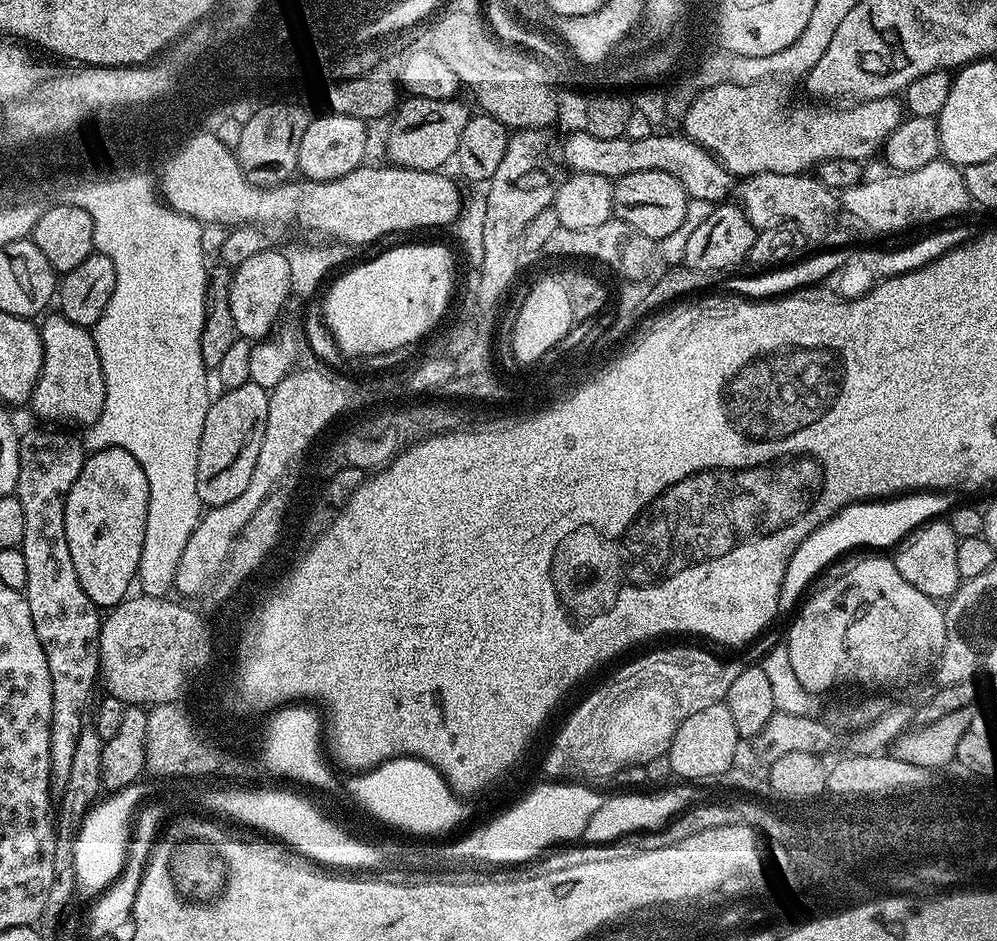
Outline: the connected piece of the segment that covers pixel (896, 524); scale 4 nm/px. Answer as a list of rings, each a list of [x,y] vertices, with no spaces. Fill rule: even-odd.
[[[918,490],[883,500],[860,501],[844,508],[815,528],[790,558],[779,591],[780,612],[791,613],[805,595],[804,590],[811,580],[842,554],[864,546],[870,547],[870,550],[886,550],[884,548],[888,546],[893,547],[921,524],[947,515],[959,503],[960,498],[957,496],[959,495],[952,490]]]

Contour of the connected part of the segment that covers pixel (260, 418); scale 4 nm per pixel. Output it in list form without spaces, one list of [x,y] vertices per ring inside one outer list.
[[[246,383],[237,388],[230,388],[219,393],[221,396],[211,401],[206,414],[206,426],[202,426],[202,438],[198,446],[198,498],[201,505],[208,508],[222,506],[242,494],[249,485],[258,452],[261,449],[262,438],[266,431],[266,414],[269,389],[254,383]]]

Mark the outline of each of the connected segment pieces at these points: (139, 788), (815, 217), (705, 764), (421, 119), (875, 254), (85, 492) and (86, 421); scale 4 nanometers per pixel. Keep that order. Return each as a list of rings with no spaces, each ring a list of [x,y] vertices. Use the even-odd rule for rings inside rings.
[[[144,782],[117,789],[93,804],[91,810],[81,820],[80,829],[76,832],[75,844],[72,847],[76,891],[79,897],[95,899],[105,892],[121,874],[125,858],[128,856],[131,824],[147,792],[148,788]]]
[[[763,172],[745,177],[741,184],[741,188],[740,185],[738,188],[738,203],[757,231],[781,225],[794,225],[809,243],[814,244],[831,234],[838,214],[840,215],[837,193],[810,174],[786,175]]]
[[[727,703],[708,706],[696,714],[690,714],[673,736],[666,759],[671,775],[681,776],[684,782],[700,782],[711,776],[723,777],[728,768],[737,763],[736,747],[742,744],[738,730],[734,730],[734,717]]]
[[[412,96],[408,101],[399,105],[398,111],[391,117],[390,123],[392,125],[388,128],[388,156],[393,165],[397,168],[413,168],[414,170],[422,170],[423,172],[438,172],[445,166],[444,163],[451,161],[455,157],[458,150],[458,138],[462,138],[462,130],[466,130],[466,122],[470,115],[470,109],[460,101],[460,98],[453,98],[451,100],[435,100],[434,98],[426,98],[425,96]]]
[[[955,224],[937,227],[932,230],[937,230],[937,232],[932,232],[929,236],[920,236],[913,244],[904,244],[901,248],[856,248],[852,253],[849,251],[838,266],[838,270],[828,275],[826,290],[832,296],[841,296],[843,300],[857,300],[859,296],[864,296],[871,288],[881,284],[884,280],[913,272],[942,258],[950,250],[973,239],[974,232],[971,232],[966,225]],[[952,226],[953,228],[948,228]]]
[[[107,448],[106,450],[98,450],[91,453],[85,459],[78,478],[74,479],[73,485],[70,486],[68,495],[64,500],[65,526],[66,526],[66,542],[70,546],[70,558],[74,558],[74,570],[78,570],[78,582],[82,586],[82,590],[86,590],[86,594],[93,600],[100,610],[111,610],[129,595],[130,589],[133,587],[134,581],[137,579],[140,571],[140,555],[142,554],[142,542],[146,534],[146,514],[148,513],[148,503],[150,502],[150,486],[146,482],[146,474],[142,470],[142,466],[138,466],[138,458],[134,458],[134,454],[130,454],[121,448]]]
[[[63,313],[49,314],[41,319],[39,325],[43,364],[29,405],[38,417],[48,421],[45,423],[64,428],[87,428],[98,420],[105,405],[105,380],[97,346],[89,329],[70,322]]]

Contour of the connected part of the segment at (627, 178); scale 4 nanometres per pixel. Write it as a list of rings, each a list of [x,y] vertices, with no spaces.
[[[658,170],[626,174],[613,183],[612,189],[614,216],[654,241],[659,242],[668,234],[673,234],[686,218],[687,206],[690,203],[689,194],[682,182],[678,182],[678,178],[670,178],[670,174],[662,174]]]

